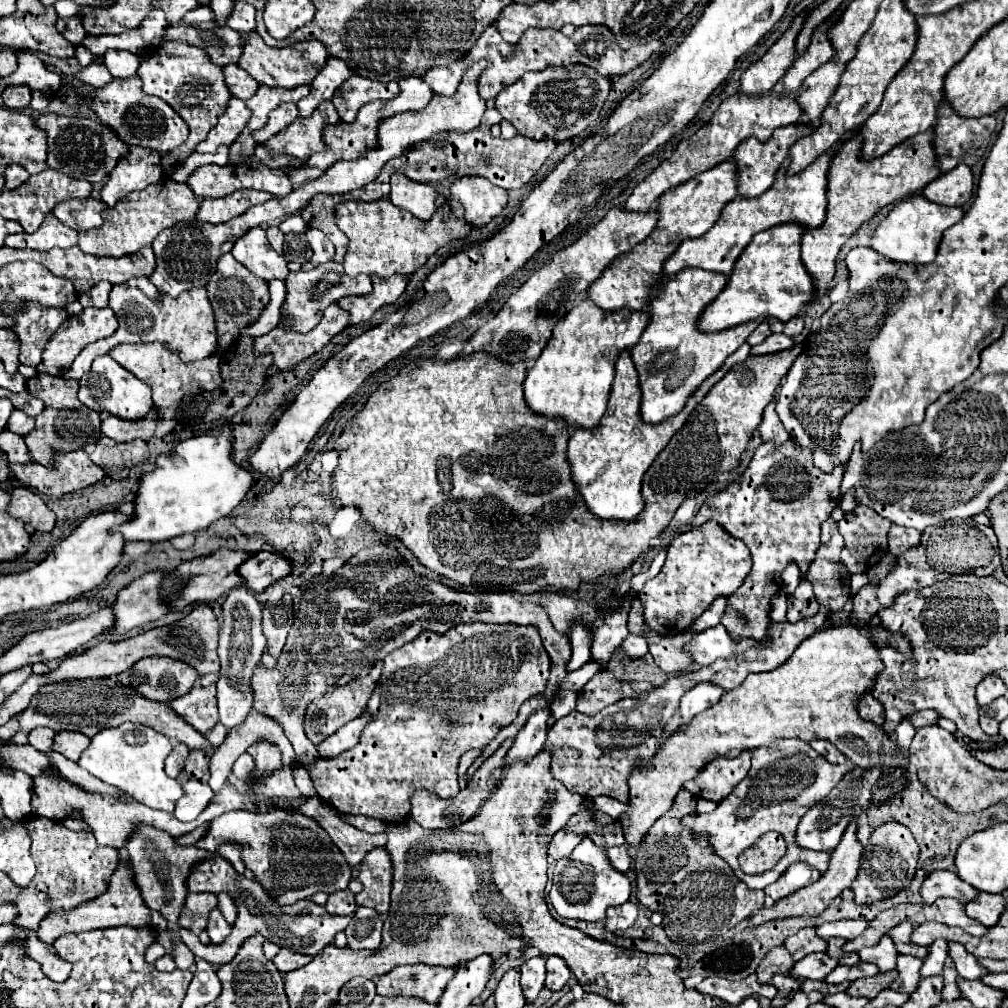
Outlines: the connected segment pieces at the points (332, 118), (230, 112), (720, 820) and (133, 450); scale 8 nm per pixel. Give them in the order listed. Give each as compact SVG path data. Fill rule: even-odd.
M324 101L320 103L320 107L314 111L312 117L308 119L298 117L290 127L270 137L264 143L264 147L276 155L290 155L294 159L290 167L302 169L306 163L306 157L310 157L312 151L326 149L326 145L322 143L324 127L338 121L340 119L338 119L338 113L334 111L334 105L330 101Z
M232 97L228 109L218 117L216 127L210 131L210 135L202 143L198 143L198 147L194 151L214 155L220 145L230 147L236 141L236 137L244 131L248 119L250 119L250 111L248 111L246 103L242 99Z
M778 739L766 747L758 747L752 751L752 767L746 775L746 779L742 779L742 783L738 783L738 787L734 787L734 791L722 799L716 807L716 811L712 813L700 813L700 815L688 815L682 819L682 825L690 827L694 833L706 833L708 841L714 849L714 853L718 857L722 857L736 873L738 879L742 879L750 889L764 889L770 883L774 883L792 863L808 863L814 869L818 869L820 873L824 873L828 869L828 861L830 861L830 853L818 853L818 851L806 851L800 849L796 845L796 827L798 827L798 819L802 819L802 815L814 807L816 803L820 803L832 787L836 787L840 780L846 775L846 771L852 769L850 763L844 765L832 765L826 759L822 759L822 755L818 755L816 759L812 757L810 767L800 767L802 777L796 777L796 767L792 767L794 763L790 763L790 757L800 755L800 753L808 753L812 757L812 747L808 743L802 743L798 739ZM768 831L776 831L784 837L786 841L786 855L770 869L764 871L760 875L746 875L740 867L738 867L738 855L754 845L764 833Z
M100 437L90 459L94 465L102 467L110 479L122 481L128 477L132 467L148 461L148 449L140 439L130 443L114 443L112 439Z

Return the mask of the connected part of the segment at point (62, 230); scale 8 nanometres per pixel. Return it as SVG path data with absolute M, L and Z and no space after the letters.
M46 215L44 223L40 225L38 231L30 235L8 235L4 239L6 247L12 249L36 249L36 251L48 251L52 247L72 247L78 243L78 233L64 223L60 223L54 215Z

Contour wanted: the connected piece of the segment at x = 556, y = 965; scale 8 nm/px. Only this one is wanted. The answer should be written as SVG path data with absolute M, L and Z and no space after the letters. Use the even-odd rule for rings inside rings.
M546 957L546 981L544 987L550 991L560 991L570 979L570 969L558 957Z

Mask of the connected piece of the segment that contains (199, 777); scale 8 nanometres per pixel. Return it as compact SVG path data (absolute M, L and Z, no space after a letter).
M190 751L184 771L188 773L190 779L196 779L200 783L208 783L208 779L210 779L208 763L210 763L210 755L206 755L206 751Z

